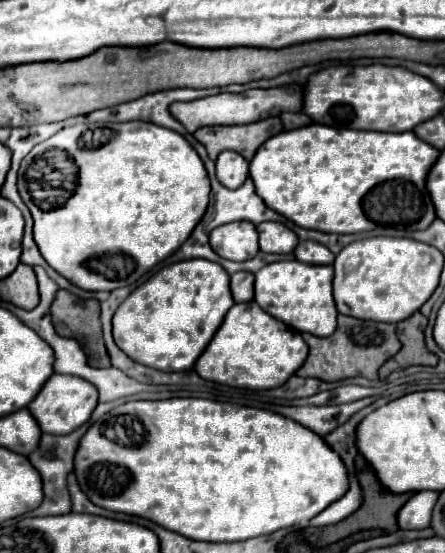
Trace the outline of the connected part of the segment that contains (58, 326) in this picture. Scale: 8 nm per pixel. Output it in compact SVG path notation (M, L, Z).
M59 290L51 304L51 316L57 334L75 338L85 350L91 366L111 366L101 334L99 300L81 300L69 290Z

